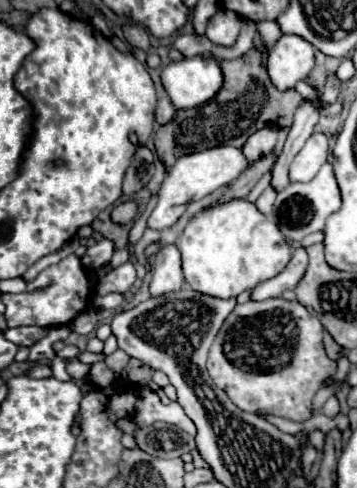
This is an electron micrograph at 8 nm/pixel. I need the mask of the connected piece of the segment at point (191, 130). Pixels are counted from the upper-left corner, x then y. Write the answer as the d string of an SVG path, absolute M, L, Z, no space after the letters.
M255 49L241 55L239 59L221 61L219 65L223 71L223 87L219 93L203 105L177 111L171 123L155 131L155 151L167 169L171 169L179 157L197 153L199 149L209 149L215 145L243 147L247 137L265 125L289 127L295 109L303 103L303 97L297 91L291 89L283 93L273 87L267 71L261 65L261 53Z

